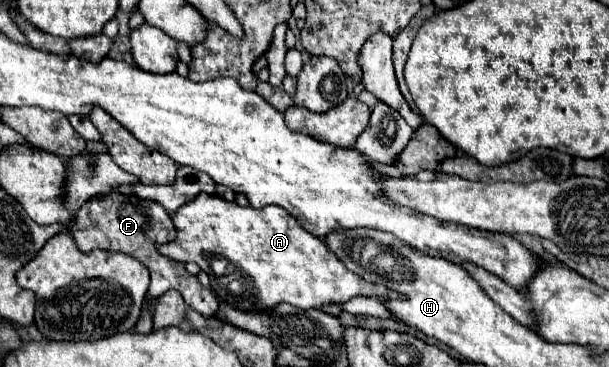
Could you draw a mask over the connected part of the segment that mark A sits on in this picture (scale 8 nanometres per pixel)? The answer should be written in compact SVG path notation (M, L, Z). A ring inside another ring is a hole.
M199 193L195 199L185 203L177 213L171 215L171 221L177 229L175 241L169 241L165 245L159 245L159 251L175 261L181 263L197 263L209 277L211 277L211 289L223 299L235 299L235 293L229 293L227 285L241 285L239 297L241 301L227 301L233 305L245 305L245 301L257 305L257 307L273 307L277 303L289 303L299 309L319 309L321 305L327 303L345 303L351 297L357 295L367 295L367 297L389 297L389 289L379 283L369 283L361 275L355 275L349 271L333 253L327 251L325 243L307 233L295 217L291 217L285 209L277 205L269 205L263 209L253 209L253 207L241 207L235 201L225 201L219 195L205 195ZM213 259L223 259L227 263L223 273L215 273L211 267Z

